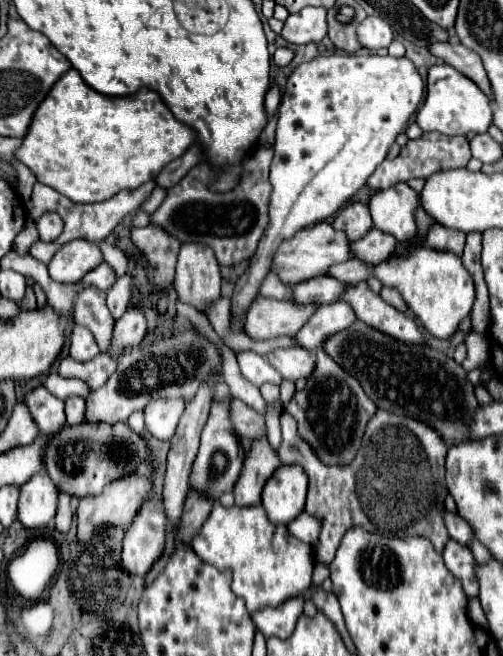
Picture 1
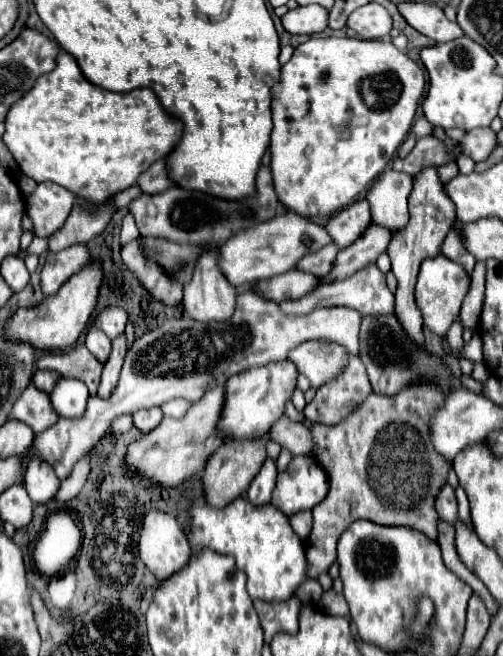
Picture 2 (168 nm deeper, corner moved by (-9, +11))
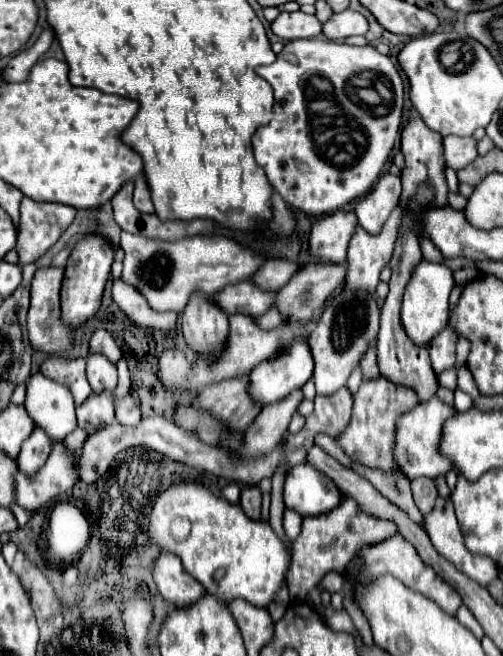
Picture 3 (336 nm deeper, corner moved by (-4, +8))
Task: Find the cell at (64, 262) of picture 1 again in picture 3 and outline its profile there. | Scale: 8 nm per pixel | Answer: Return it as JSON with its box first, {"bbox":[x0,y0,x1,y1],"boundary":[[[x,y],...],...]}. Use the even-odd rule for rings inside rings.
{"bbox":[28,267,72,353],"boundary":[[[42,267],[36,271],[32,279],[32,299],[30,299],[30,311],[28,311],[28,337],[34,349],[44,353],[64,353],[72,345],[70,333],[66,325],[60,323],[60,285],[64,277],[64,267]]]}

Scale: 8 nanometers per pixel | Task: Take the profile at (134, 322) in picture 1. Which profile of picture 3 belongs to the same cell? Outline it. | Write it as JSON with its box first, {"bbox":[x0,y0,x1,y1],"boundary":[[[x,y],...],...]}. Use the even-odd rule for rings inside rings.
{"bbox":[76,391,114,433],"boundary":[[[102,391],[102,395],[90,395],[86,403],[76,407],[78,425],[90,433],[110,425],[114,421],[114,393]]]}

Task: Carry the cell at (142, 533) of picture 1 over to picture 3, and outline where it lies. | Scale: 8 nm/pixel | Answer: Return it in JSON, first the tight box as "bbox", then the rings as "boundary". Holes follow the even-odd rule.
{"bbox":[152,553,204,607],"boundary":[[[160,553],[154,559],[152,577],[160,595],[168,603],[176,603],[180,607],[194,603],[204,593],[204,587],[186,573],[182,561],[170,553]]]}

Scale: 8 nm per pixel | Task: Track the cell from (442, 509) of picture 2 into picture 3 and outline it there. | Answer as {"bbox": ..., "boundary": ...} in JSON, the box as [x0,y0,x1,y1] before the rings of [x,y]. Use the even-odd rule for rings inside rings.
{"bbox":[412,479,438,515],"boundary":[[[414,479],[412,481],[412,493],[418,509],[428,515],[434,509],[434,503],[438,499],[438,489],[434,479]]]}

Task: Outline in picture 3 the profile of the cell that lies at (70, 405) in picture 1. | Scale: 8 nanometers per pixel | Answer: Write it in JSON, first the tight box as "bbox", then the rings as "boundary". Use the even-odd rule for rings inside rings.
{"bbox":[26,373,78,439],"boundary":[[[34,373],[26,383],[26,411],[50,439],[64,439],[78,427],[74,397],[66,387]]]}

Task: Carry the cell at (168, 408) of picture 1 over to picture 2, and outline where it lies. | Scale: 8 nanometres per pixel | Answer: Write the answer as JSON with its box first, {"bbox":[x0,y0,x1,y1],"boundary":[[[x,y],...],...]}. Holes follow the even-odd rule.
{"bbox":[133,406,163,434],"boundary":[[[157,406],[155,408],[141,408],[141,410],[133,412],[133,426],[137,430],[141,430],[143,434],[157,428],[161,424],[161,420],[163,420],[163,414]]]}

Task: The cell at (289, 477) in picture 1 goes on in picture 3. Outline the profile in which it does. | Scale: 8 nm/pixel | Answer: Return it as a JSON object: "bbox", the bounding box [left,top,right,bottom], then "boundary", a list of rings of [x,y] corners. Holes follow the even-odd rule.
{"bbox":[284,463,340,517],"boundary":[[[310,463],[294,465],[284,481],[284,505],[302,517],[322,515],[338,507],[340,489]]]}

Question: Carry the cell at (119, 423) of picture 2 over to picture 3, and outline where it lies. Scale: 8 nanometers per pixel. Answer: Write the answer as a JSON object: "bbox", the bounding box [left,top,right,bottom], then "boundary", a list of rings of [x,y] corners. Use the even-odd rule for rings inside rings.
{"bbox":[63,428,89,449],"boundary":[[[77,428],[70,435],[68,435],[63,441],[67,447],[70,447],[70,449],[78,449],[83,446],[88,436],[89,434],[85,430]]]}

